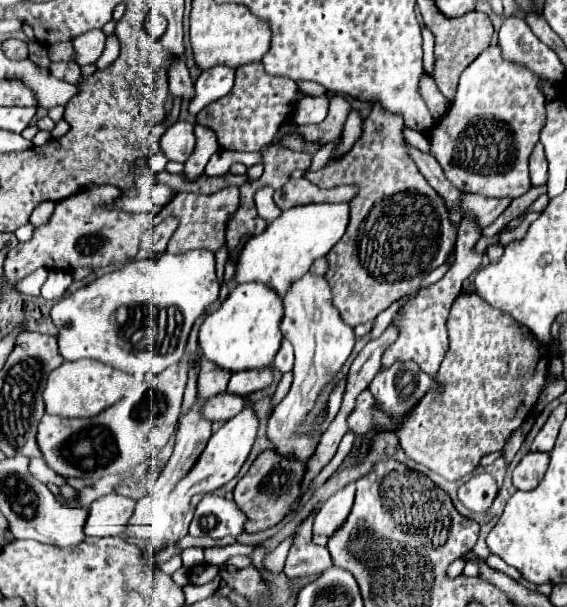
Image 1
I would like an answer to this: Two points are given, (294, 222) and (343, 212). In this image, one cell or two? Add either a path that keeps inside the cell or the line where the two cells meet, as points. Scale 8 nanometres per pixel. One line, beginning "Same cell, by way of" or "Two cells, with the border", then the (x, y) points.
Same cell, by way of (318, 218)

